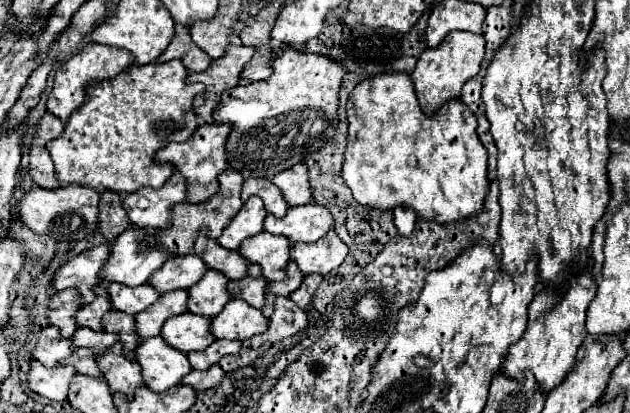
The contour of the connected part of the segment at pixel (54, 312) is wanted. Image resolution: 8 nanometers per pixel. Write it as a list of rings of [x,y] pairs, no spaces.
[[[68,288],[62,292],[56,292],[50,304],[50,324],[60,328],[60,336],[70,338],[78,330],[78,324],[74,322],[74,312],[82,308],[82,296],[76,288]]]

